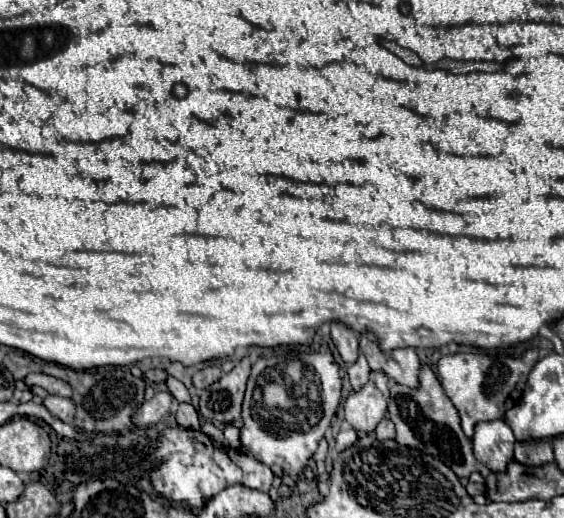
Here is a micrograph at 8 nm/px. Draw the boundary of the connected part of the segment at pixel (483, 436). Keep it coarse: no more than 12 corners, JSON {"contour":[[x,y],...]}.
{"contour":[[481,421],[473,453],[491,471],[513,459],[513,431],[503,421]]}

